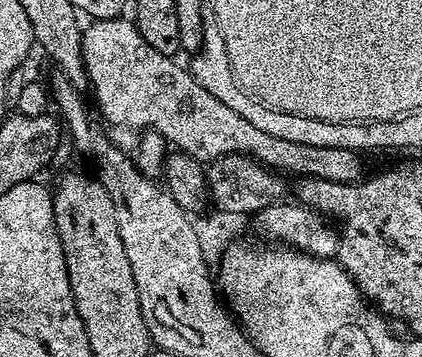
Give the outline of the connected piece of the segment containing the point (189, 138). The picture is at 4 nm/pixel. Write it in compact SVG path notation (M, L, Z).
M124 16L112 17L109 21L90 20L84 26L81 38L85 70L89 76L89 89L94 97L92 100L95 102L96 110L99 113L101 111L100 116L106 122L109 120L111 124L122 125L125 129L152 131L163 135L174 150L191 155L202 163L214 161L223 155L243 153L282 175L294 173L297 179L314 177L351 185L366 176L365 161L361 158L364 156L358 150L291 143L288 139L279 139L276 135L266 135L263 131L259 131L259 127L247 123L247 119L243 119L239 111L231 111L227 103L215 99L211 91L199 87L199 83L188 68L184 64L180 65L180 60L163 55L163 51L155 51L155 47L151 47L151 43L147 43L147 39L139 35L136 24Z

